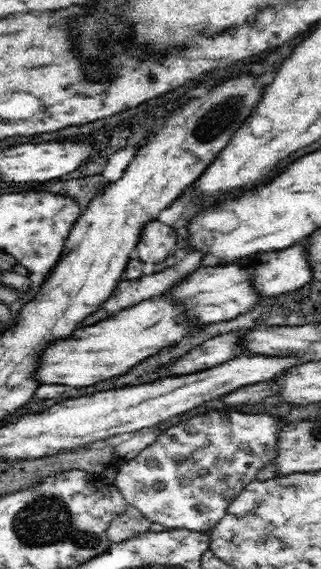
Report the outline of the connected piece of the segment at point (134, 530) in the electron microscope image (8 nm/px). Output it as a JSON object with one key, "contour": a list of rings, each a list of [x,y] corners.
{"contour":[[[129,505],[123,514],[113,516],[107,528],[107,537],[112,543],[123,542],[127,538],[133,538],[133,536],[149,531],[151,523],[139,512],[138,508]]]}

